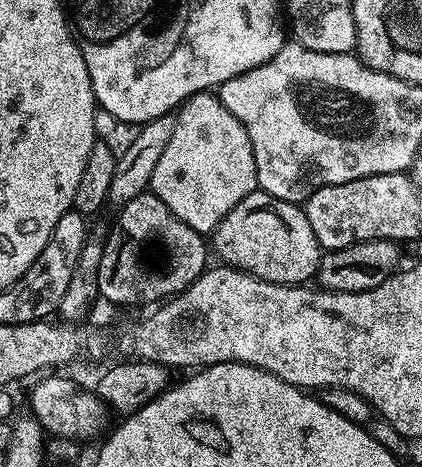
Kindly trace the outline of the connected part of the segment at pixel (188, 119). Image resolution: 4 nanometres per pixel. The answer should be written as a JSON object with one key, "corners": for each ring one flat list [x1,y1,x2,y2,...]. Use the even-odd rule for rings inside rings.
{"corners":[[212,91,196,92,181,105,175,116,175,131,171,133,171,142,167,142,159,163,155,165,155,174,151,174,148,191,157,196,159,202,163,202,163,206,175,214,175,218,187,222,191,230,202,234,212,233,217,223,231,210,235,210,235,206,243,202,247,194,258,191,257,166,251,138,243,122,239,122,239,118,235,118,235,114,223,106,220,95]]}

